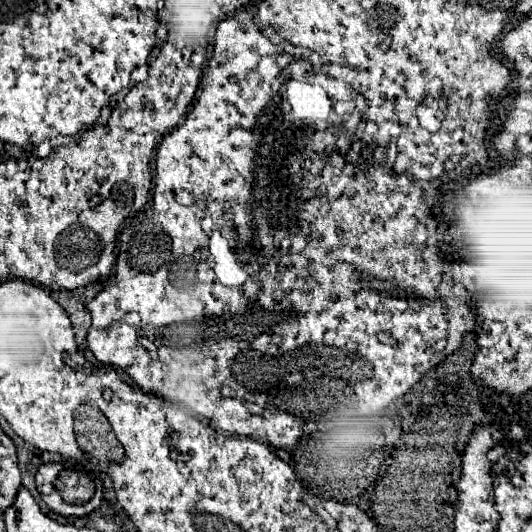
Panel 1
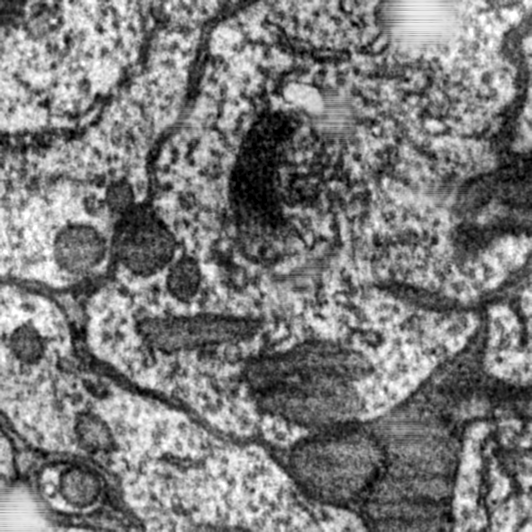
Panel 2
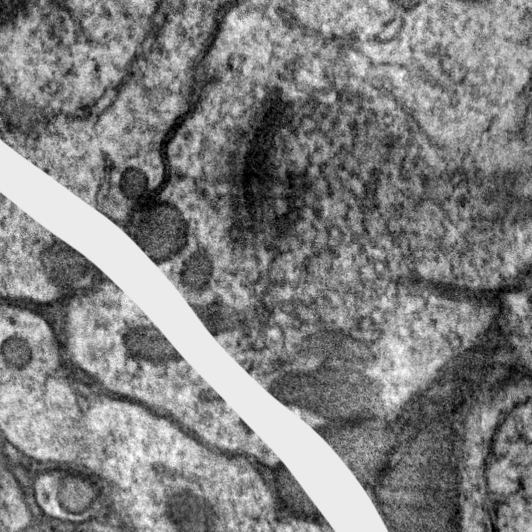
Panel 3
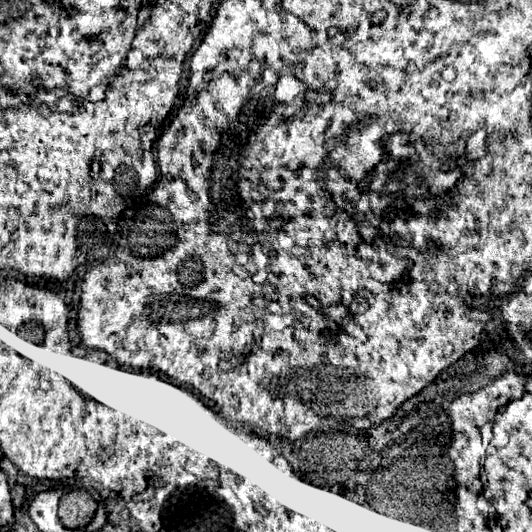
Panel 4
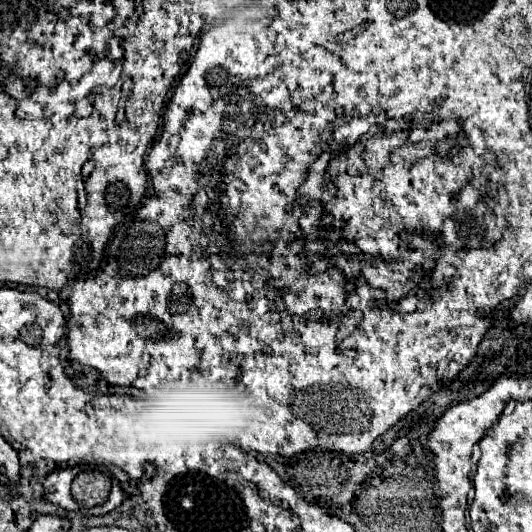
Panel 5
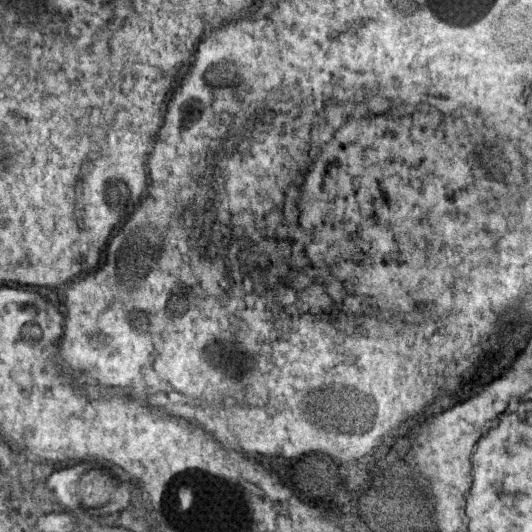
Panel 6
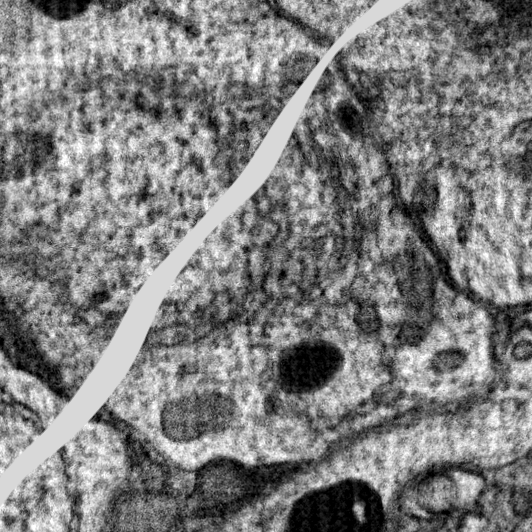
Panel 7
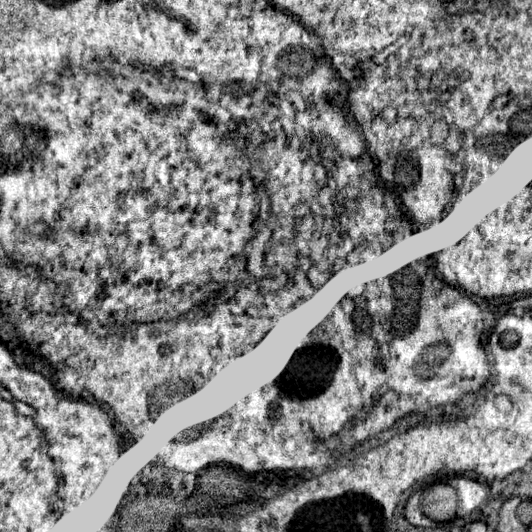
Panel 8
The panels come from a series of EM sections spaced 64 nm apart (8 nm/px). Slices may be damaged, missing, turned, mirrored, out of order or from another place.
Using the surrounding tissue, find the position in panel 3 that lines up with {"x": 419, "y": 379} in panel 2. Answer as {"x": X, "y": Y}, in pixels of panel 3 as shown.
{"x": 432, "y": 366}

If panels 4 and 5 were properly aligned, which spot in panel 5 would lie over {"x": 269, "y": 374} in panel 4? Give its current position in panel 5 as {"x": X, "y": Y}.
{"x": 258, "y": 396}

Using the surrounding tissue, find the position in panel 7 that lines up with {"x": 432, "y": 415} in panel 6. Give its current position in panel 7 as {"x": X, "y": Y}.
{"x": 107, "y": 422}

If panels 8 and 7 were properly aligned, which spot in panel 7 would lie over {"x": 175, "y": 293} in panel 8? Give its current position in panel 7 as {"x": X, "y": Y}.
{"x": 195, "y": 315}

